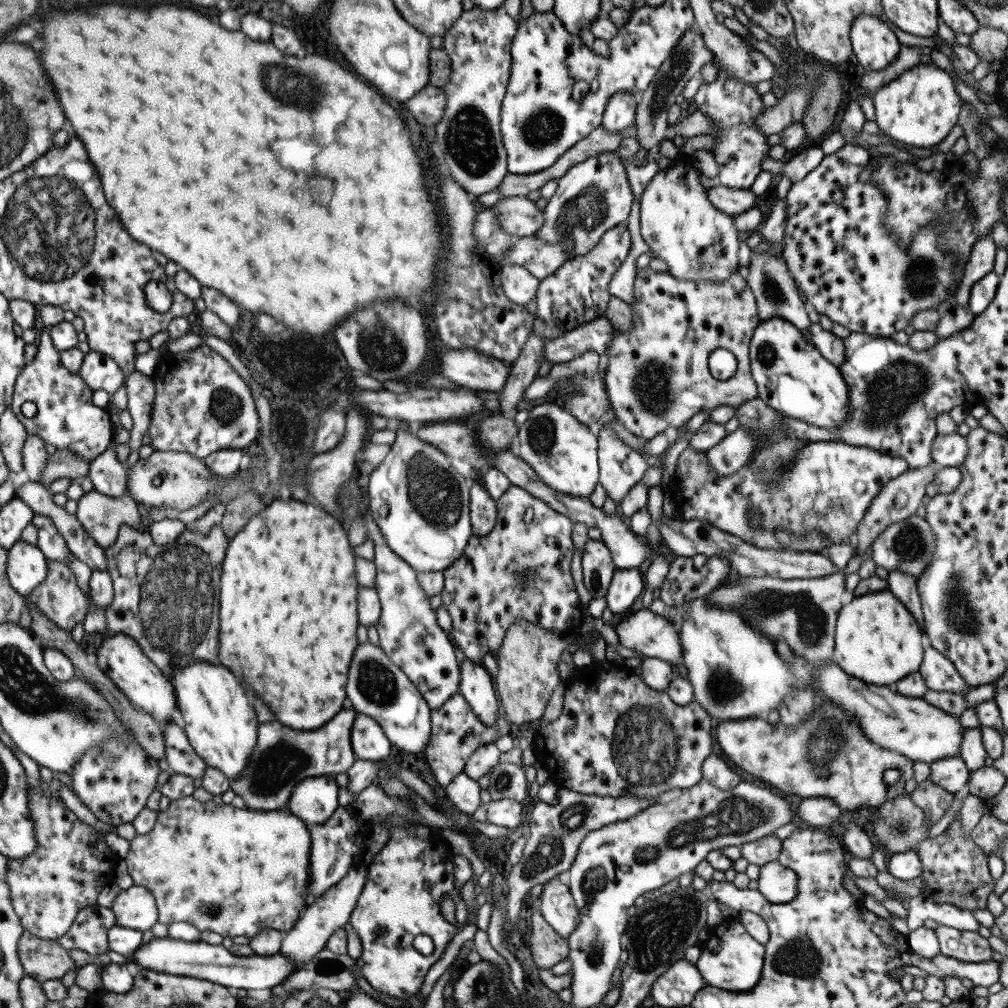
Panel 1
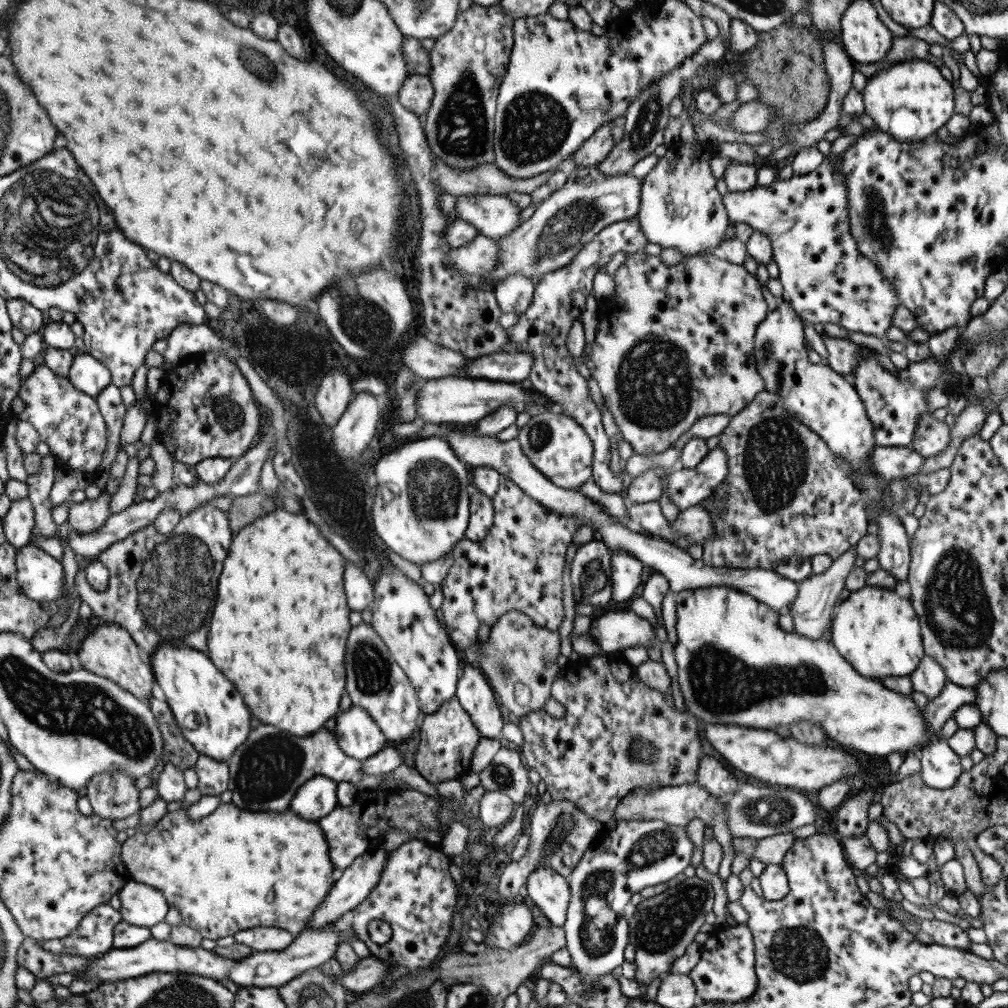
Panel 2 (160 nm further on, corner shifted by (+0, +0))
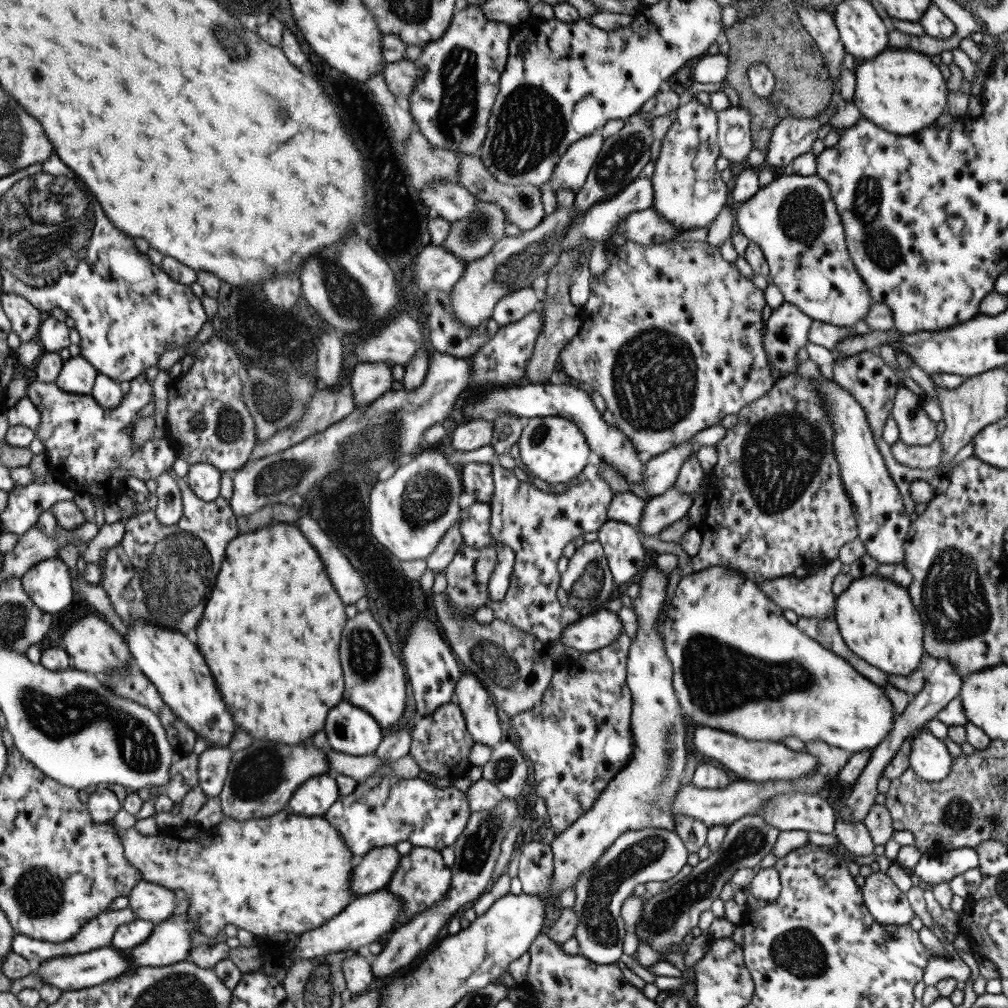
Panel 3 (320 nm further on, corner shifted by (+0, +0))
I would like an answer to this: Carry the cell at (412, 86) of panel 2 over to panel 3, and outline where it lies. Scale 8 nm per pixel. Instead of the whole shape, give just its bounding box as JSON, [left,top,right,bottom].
[382,59,417,102]

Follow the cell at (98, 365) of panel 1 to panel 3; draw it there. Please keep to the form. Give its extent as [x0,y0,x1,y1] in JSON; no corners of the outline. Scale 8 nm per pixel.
[54,356,96,395]

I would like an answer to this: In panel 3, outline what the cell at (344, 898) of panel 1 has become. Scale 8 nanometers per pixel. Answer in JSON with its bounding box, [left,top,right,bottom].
[350,846,400,899]

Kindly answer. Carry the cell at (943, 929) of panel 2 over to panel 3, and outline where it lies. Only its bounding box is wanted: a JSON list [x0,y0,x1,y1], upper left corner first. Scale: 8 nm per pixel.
[860,871,915,924]

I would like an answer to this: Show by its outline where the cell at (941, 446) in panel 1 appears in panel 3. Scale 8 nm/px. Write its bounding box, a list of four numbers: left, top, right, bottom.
[890,386,935,446]

